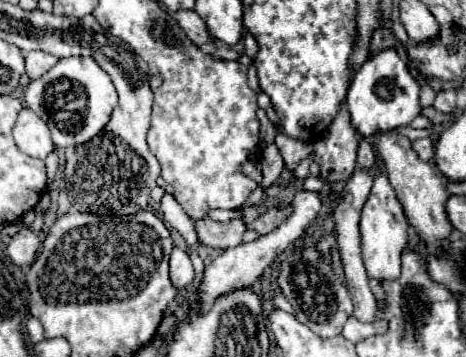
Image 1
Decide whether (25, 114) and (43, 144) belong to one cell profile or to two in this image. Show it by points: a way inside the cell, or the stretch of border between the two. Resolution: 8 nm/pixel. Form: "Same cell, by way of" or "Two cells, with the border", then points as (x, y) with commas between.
Same cell, by way of (43, 142)

